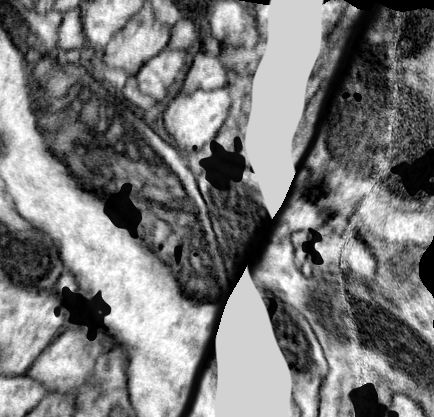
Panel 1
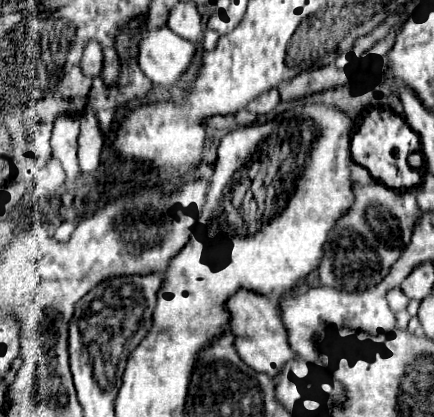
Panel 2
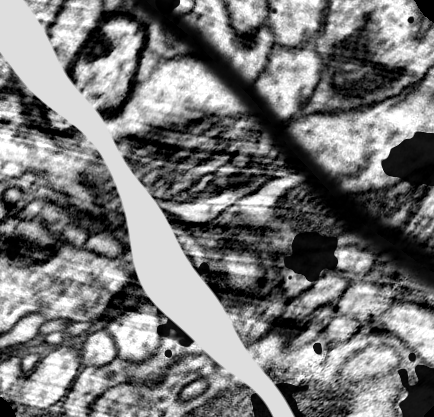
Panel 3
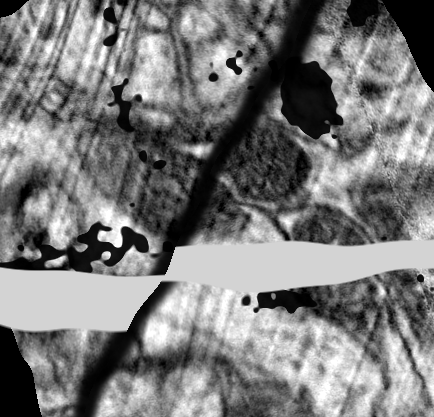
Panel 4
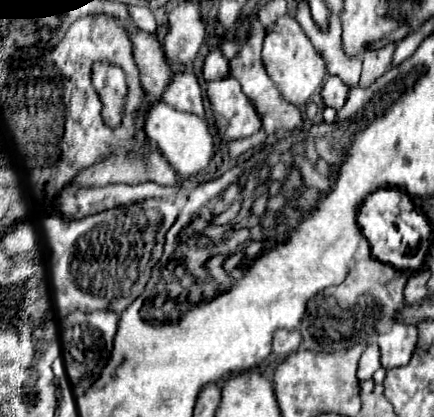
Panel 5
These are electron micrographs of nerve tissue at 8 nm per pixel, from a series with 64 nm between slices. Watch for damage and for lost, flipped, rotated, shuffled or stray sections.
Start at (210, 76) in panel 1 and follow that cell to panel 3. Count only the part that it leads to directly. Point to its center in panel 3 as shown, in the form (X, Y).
(99, 348)

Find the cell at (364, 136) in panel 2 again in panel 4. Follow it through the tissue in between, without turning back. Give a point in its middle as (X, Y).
(49, 218)

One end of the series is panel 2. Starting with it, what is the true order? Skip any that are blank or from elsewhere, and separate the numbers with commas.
2, 3, 4, 5, 1

